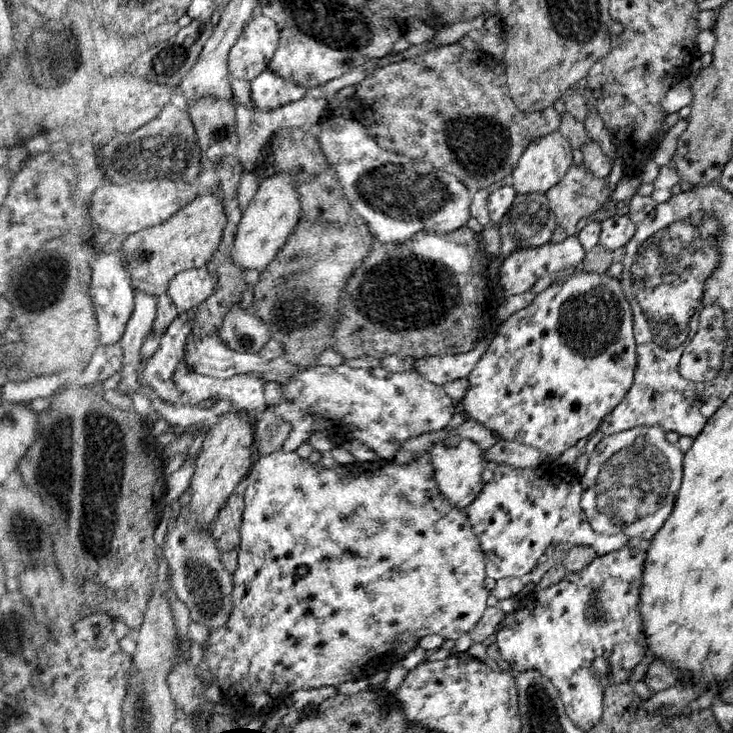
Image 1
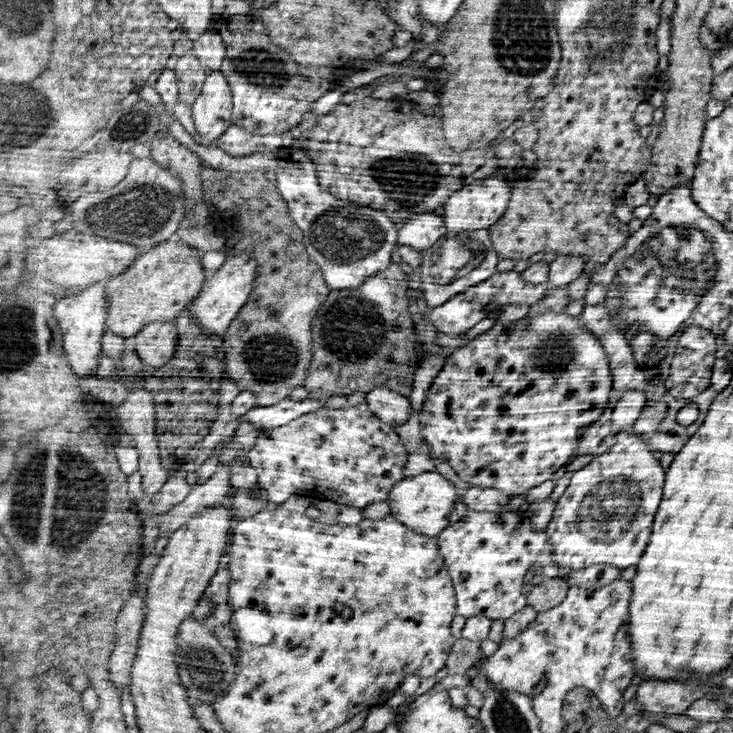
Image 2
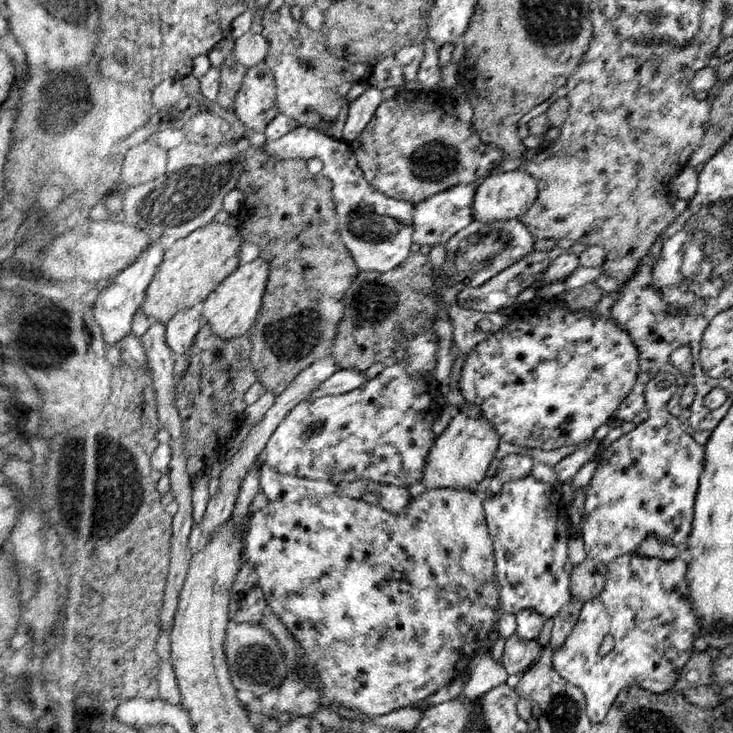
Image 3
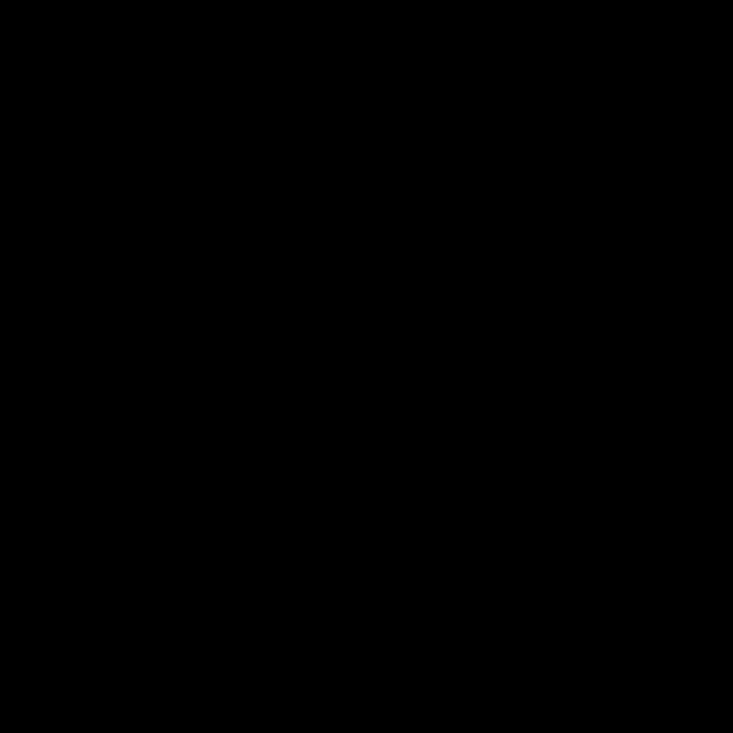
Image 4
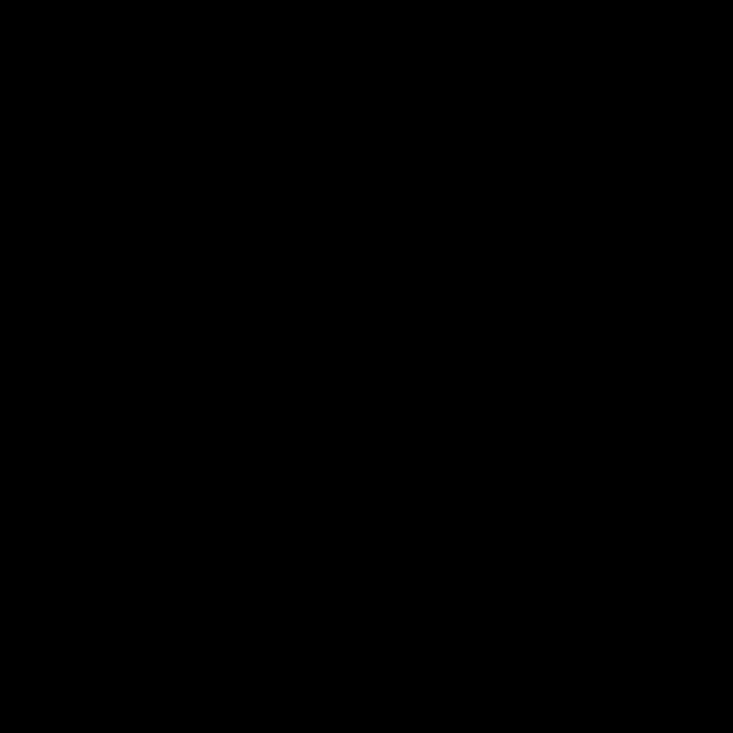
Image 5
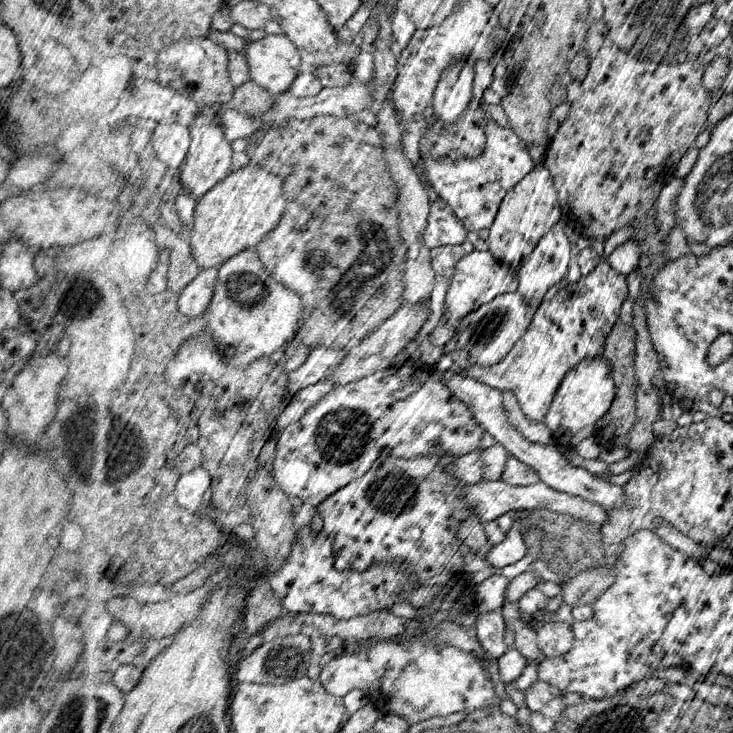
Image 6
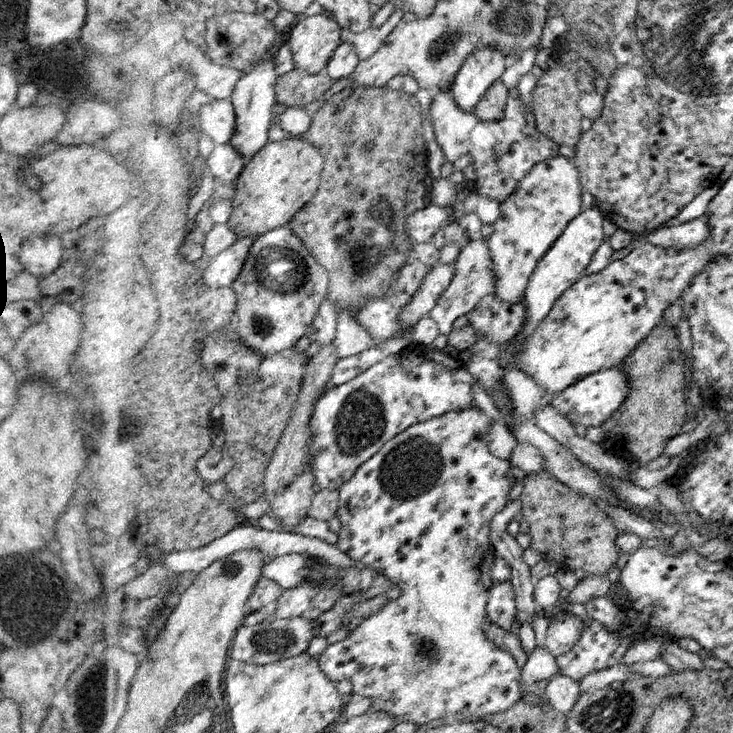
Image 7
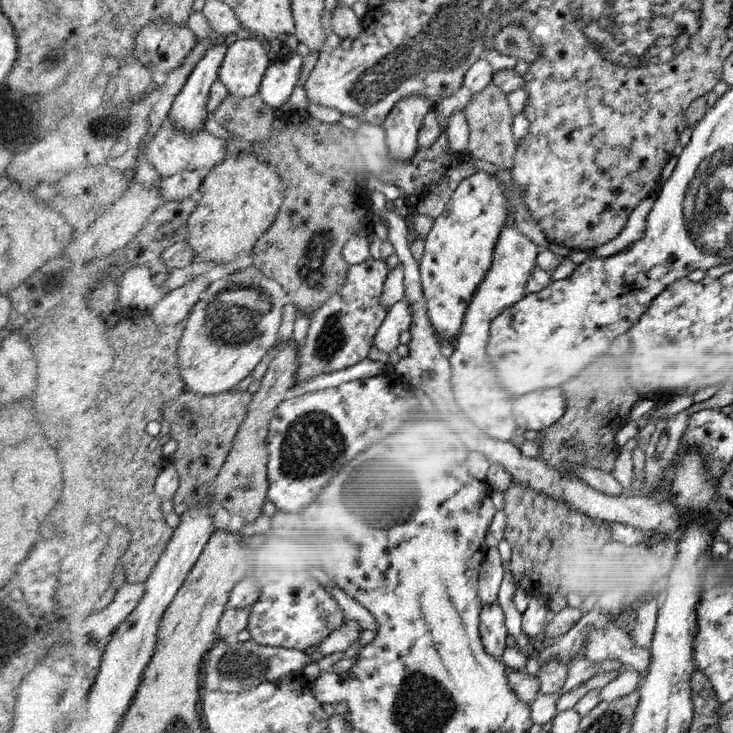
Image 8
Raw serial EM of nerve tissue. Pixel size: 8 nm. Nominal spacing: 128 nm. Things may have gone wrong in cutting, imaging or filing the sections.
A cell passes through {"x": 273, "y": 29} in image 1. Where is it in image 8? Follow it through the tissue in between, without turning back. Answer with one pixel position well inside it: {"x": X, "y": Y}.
{"x": 247, "y": 63}

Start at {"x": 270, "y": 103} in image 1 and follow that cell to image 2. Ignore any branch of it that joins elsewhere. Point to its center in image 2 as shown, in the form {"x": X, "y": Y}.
{"x": 238, "y": 142}

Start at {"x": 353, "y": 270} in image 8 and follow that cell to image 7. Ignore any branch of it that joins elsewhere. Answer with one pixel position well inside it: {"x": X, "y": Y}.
{"x": 381, "y": 317}

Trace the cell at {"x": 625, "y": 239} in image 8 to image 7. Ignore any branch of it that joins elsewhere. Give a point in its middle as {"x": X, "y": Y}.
{"x": 677, "y": 237}

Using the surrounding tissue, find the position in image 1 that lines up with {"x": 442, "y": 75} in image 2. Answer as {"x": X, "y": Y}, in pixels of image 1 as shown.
{"x": 505, "y": 26}

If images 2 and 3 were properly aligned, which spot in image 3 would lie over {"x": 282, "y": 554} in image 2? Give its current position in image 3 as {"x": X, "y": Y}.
{"x": 306, "y": 535}

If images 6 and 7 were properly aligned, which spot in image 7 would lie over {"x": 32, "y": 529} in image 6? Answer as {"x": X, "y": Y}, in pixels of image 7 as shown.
{"x": 45, "y": 490}

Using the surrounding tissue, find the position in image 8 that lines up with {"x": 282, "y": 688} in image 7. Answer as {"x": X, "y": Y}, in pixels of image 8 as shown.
{"x": 273, "y": 713}

